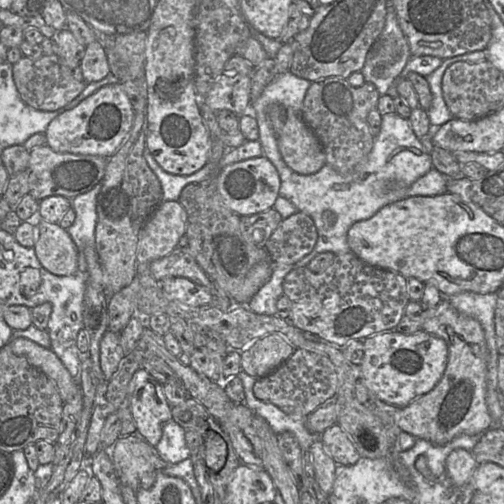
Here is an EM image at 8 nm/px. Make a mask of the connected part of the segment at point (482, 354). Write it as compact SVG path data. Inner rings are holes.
M443 298L433 308L421 313L422 330L440 337L448 348L448 360L443 376L427 394L395 413L396 425L416 438L444 446L460 435L480 436L492 427L486 403L488 349L481 324L473 317L457 311Z

